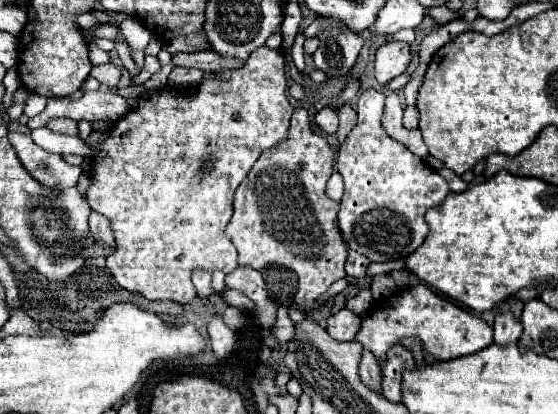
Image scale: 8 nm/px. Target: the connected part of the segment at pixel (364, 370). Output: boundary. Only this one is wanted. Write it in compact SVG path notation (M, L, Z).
M362 350L360 378L370 390L374 390L378 394L382 392L382 372L380 372L378 364L374 364L374 356L370 356L370 352L366 352L366 350Z

